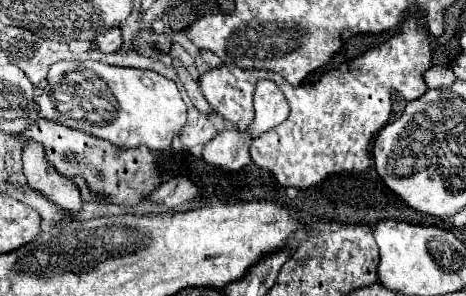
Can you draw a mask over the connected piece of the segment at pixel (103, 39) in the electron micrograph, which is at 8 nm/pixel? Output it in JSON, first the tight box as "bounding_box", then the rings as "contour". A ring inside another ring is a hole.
{"bounding_box":[94,28,122,54],"contour":[[[116,28],[116,30],[108,30],[106,34],[98,34],[94,38],[94,44],[100,52],[104,54],[110,54],[110,52],[116,52],[120,46],[122,46],[122,30]]]}

